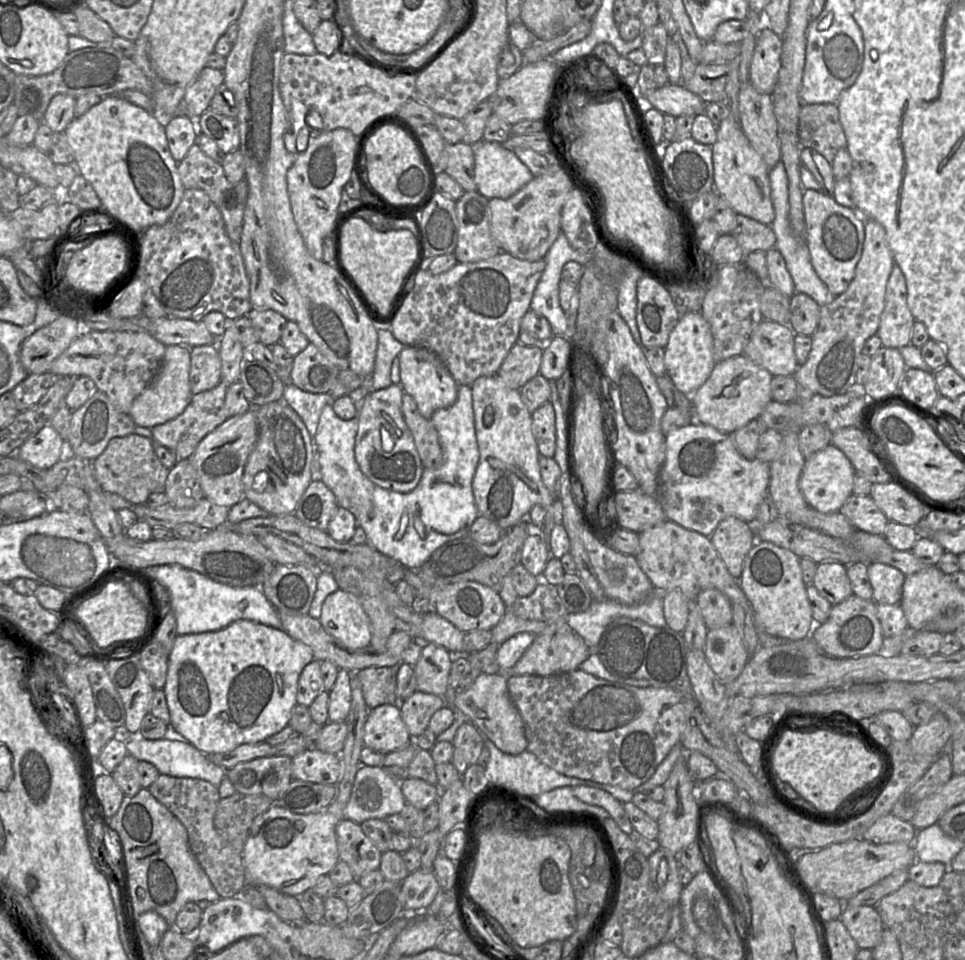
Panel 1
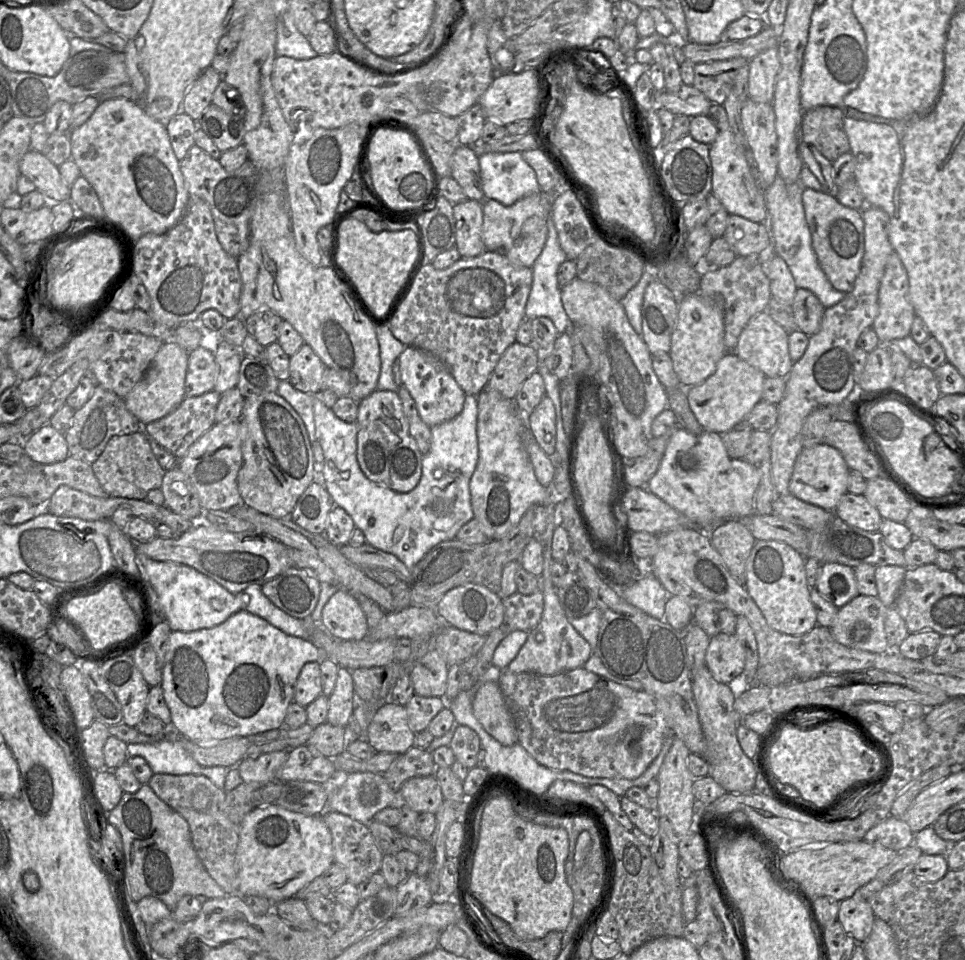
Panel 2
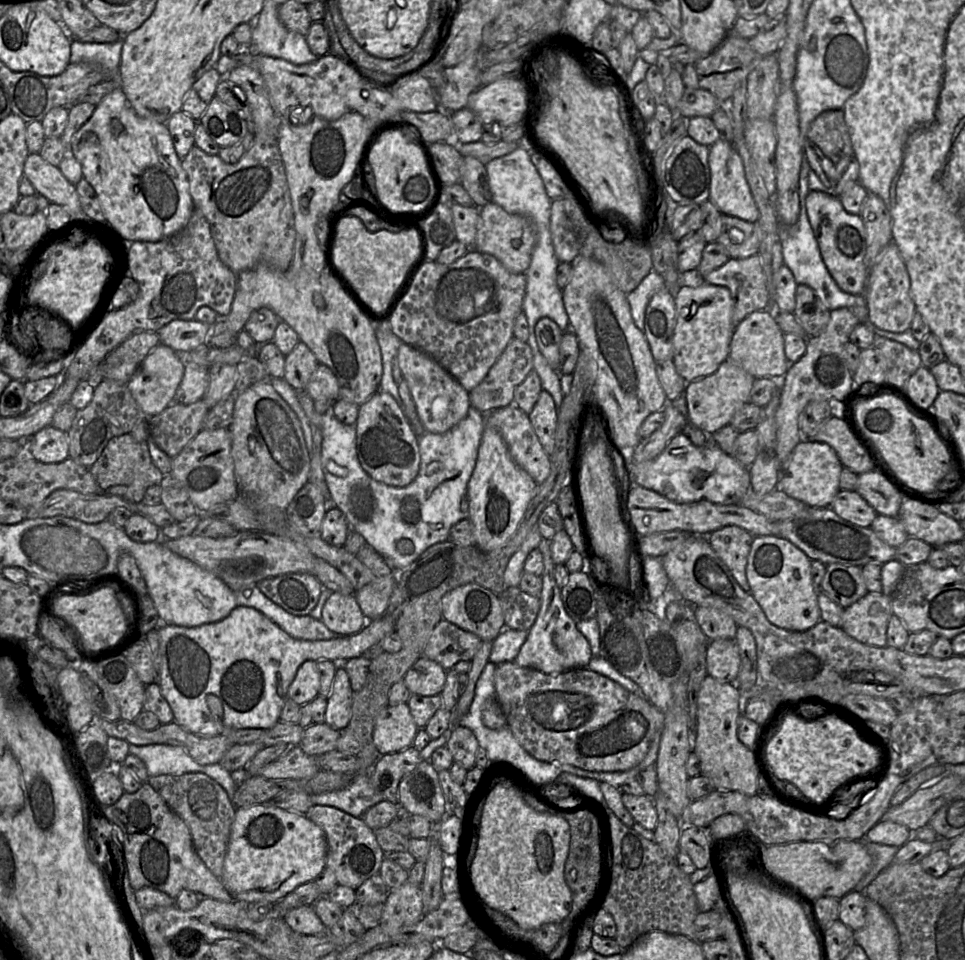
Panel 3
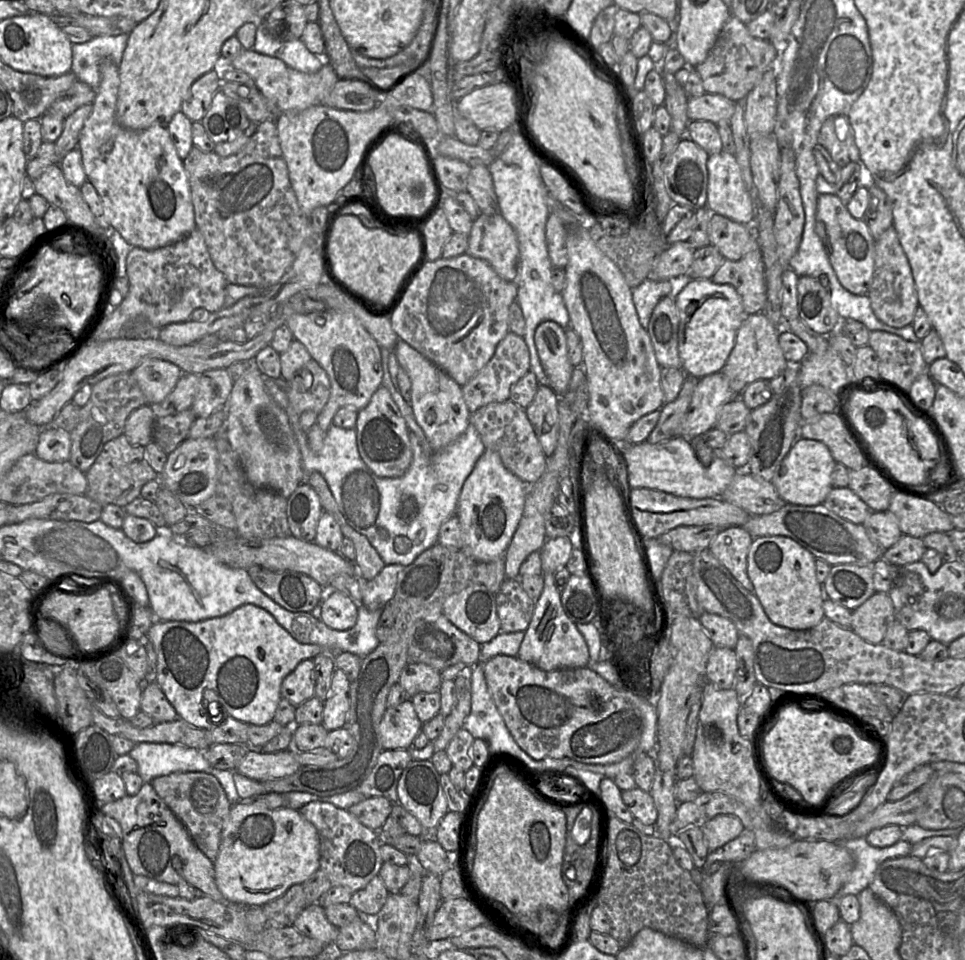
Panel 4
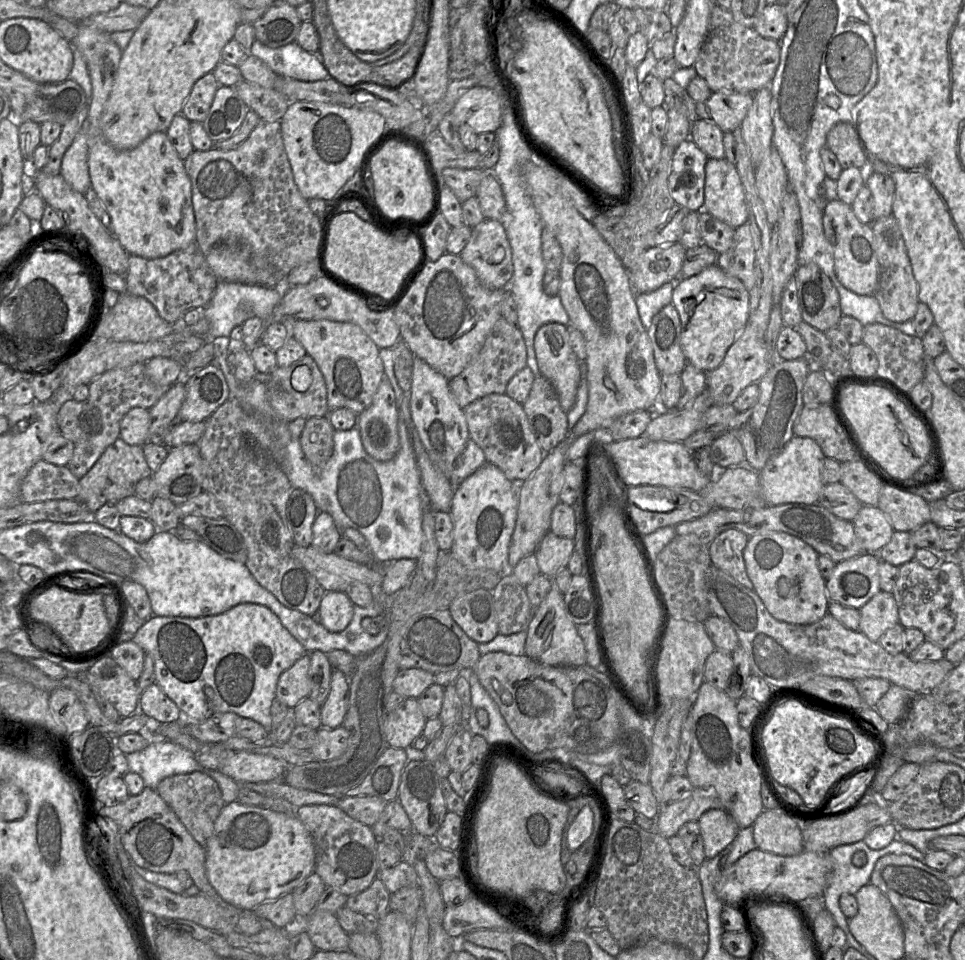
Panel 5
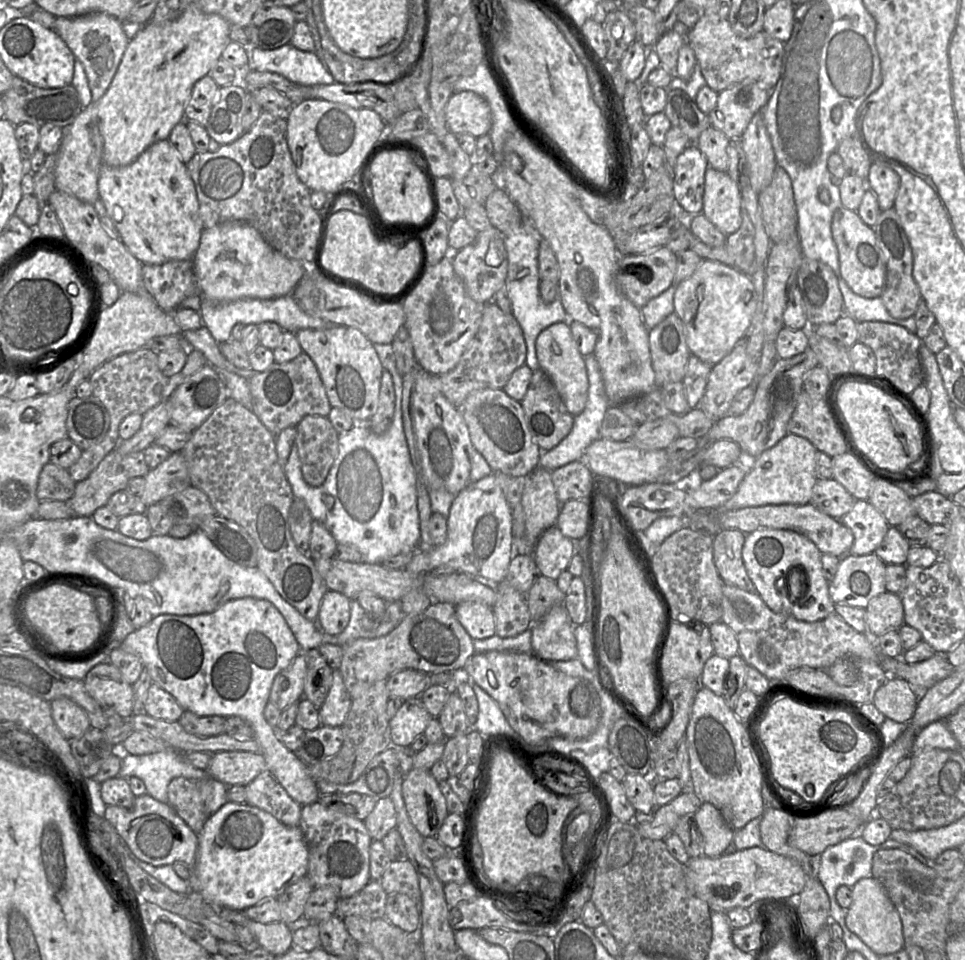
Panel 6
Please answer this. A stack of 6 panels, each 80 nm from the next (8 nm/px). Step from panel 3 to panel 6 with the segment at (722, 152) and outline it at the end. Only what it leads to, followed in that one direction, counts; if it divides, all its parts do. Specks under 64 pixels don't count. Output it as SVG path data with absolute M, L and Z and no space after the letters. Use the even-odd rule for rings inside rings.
M708 166L705 172L702 214L726 237L742 223L741 190L727 172Z

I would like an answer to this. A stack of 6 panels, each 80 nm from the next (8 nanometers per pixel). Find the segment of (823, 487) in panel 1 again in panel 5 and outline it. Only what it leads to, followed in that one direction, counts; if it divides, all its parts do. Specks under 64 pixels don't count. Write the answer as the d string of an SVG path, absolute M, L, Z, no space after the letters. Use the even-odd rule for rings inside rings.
M793 436L783 450L758 472L761 495L766 506L781 504L816 504L824 487L822 469L825 455L810 437Z

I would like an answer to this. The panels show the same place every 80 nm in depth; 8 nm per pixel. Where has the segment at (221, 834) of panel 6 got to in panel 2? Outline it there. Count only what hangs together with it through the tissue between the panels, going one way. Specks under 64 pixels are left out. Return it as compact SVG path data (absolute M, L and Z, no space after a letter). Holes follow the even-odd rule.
M276 805L259 806L239 825L236 849L238 893L260 896L273 904L293 898L333 863L332 835L321 815L304 815Z

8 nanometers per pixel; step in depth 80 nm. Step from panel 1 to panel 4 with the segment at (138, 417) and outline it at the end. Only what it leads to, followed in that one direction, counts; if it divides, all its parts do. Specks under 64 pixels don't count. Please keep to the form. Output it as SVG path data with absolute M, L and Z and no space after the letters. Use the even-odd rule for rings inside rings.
M151 358L131 371L149 405L160 404L183 375L179 366L166 360Z

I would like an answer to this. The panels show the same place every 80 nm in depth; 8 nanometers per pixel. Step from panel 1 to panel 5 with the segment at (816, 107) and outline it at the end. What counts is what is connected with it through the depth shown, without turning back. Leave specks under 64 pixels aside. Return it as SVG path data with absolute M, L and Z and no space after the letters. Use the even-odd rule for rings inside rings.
M840 122L833 126L827 134L826 147L836 155L842 169L868 168L858 133L852 123Z

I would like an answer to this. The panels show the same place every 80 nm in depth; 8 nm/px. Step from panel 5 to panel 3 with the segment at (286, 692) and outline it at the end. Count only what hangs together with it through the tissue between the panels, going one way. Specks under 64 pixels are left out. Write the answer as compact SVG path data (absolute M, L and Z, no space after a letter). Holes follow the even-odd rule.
M307 660L299 666L296 676L288 688L288 699L302 706L316 698L319 695L319 689L317 663Z

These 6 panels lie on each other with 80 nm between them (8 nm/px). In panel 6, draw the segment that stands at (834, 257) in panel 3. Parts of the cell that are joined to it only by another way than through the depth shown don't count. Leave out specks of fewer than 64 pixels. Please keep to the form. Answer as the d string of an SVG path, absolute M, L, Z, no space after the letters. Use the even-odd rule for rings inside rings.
M842 206L833 214L831 232L838 250L840 273L850 289L865 298L880 297L886 282L886 260L874 230L856 211Z

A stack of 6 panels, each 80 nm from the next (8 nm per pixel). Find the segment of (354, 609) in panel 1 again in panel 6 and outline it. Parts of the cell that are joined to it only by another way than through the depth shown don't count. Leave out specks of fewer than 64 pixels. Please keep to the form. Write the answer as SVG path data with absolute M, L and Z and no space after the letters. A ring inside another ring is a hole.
M328 590L321 601L317 623L329 635L338 635L350 620L350 600L344 594Z

